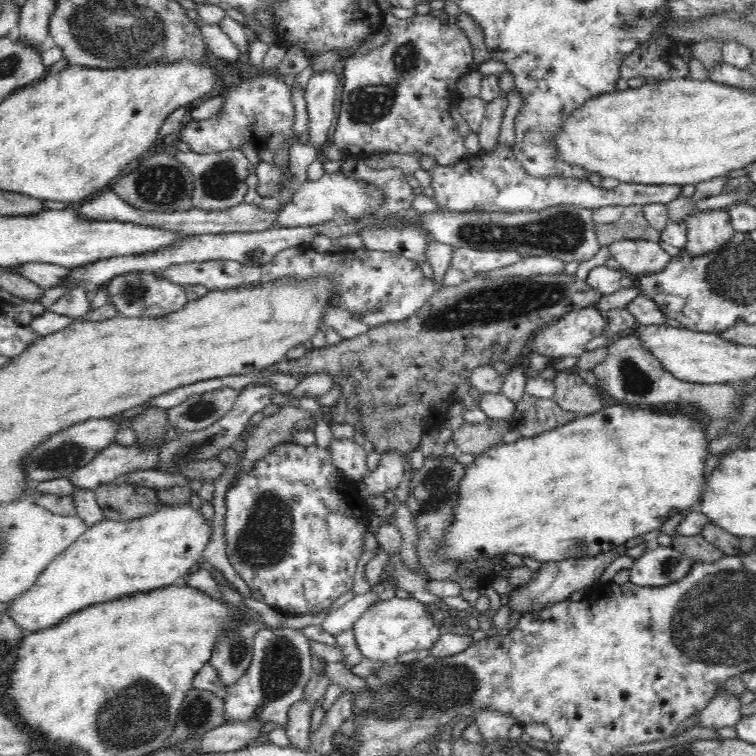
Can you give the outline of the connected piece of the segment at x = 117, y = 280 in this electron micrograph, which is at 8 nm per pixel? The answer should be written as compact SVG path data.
M134 271L116 276L104 286L110 292L110 303L114 303L116 311L130 318L162 318L188 304L186 292L182 286L174 285L172 281L158 276L157 272Z

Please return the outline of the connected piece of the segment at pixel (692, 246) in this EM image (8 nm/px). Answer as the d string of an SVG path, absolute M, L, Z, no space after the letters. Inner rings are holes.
M719 208L700 211L686 220L687 242L684 251L698 256L718 250L735 233L729 209Z

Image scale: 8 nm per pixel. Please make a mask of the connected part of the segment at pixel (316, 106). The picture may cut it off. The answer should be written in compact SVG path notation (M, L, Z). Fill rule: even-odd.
M333 68L316 71L305 89L306 108L309 116L309 142L321 156L321 148L328 140L328 128L334 118L334 98L338 90L338 76Z

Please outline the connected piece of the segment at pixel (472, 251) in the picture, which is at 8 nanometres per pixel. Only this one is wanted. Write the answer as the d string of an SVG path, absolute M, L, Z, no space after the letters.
M472 247L454 248L449 268L464 272L467 277L476 277L476 273L510 266L520 259L515 250L489 251Z

